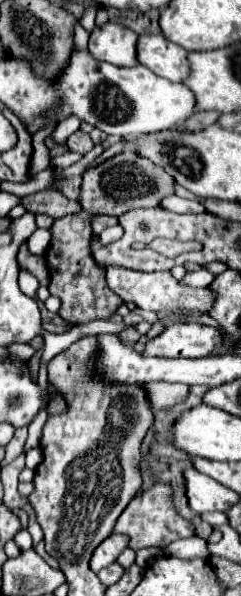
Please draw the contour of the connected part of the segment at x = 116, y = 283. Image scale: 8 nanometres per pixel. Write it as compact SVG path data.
M109 268L107 286L125 302L135 302L141 310L151 312L209 312L217 300L217 292L211 286L193 288L179 282L169 270L163 272L135 272L127 268Z

